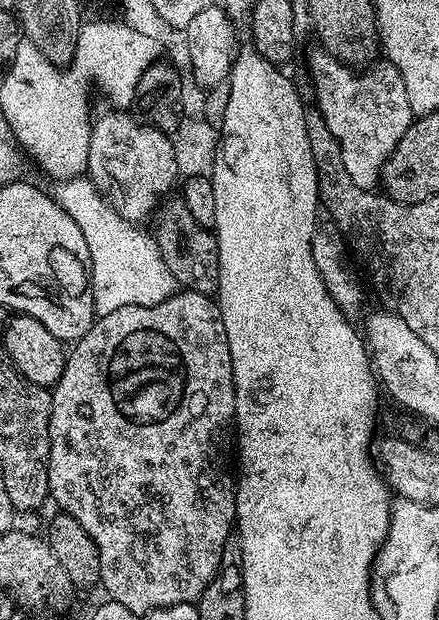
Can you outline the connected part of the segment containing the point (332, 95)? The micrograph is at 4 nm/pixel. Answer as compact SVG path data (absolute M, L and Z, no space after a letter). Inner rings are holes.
M321 47L315 50L314 85L318 88L317 112L322 114L328 131L332 131L340 147L340 160L352 183L356 183L356 187L374 189L379 184L380 170L386 158L416 120L416 115L408 103L408 91L404 91L404 79L398 68L385 59L359 71L337 61Z

